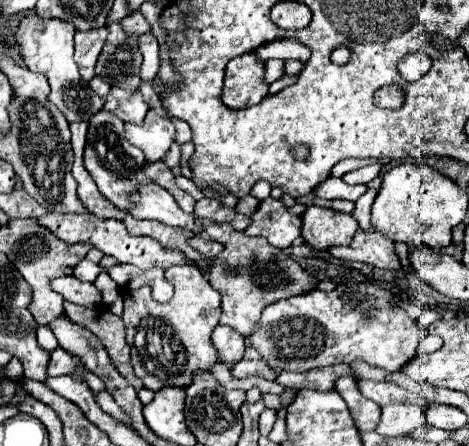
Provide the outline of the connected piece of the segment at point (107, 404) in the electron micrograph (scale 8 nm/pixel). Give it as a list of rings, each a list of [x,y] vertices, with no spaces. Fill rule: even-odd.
[[[103,390],[103,392],[99,392],[99,394],[95,394],[95,398],[97,398],[97,404],[107,412],[107,414],[111,414],[113,418],[117,418],[117,420],[121,420],[121,422],[125,422],[125,424],[131,424],[131,420],[129,420],[129,416],[115,404],[115,400],[113,400],[113,396],[107,392],[107,390]]]

